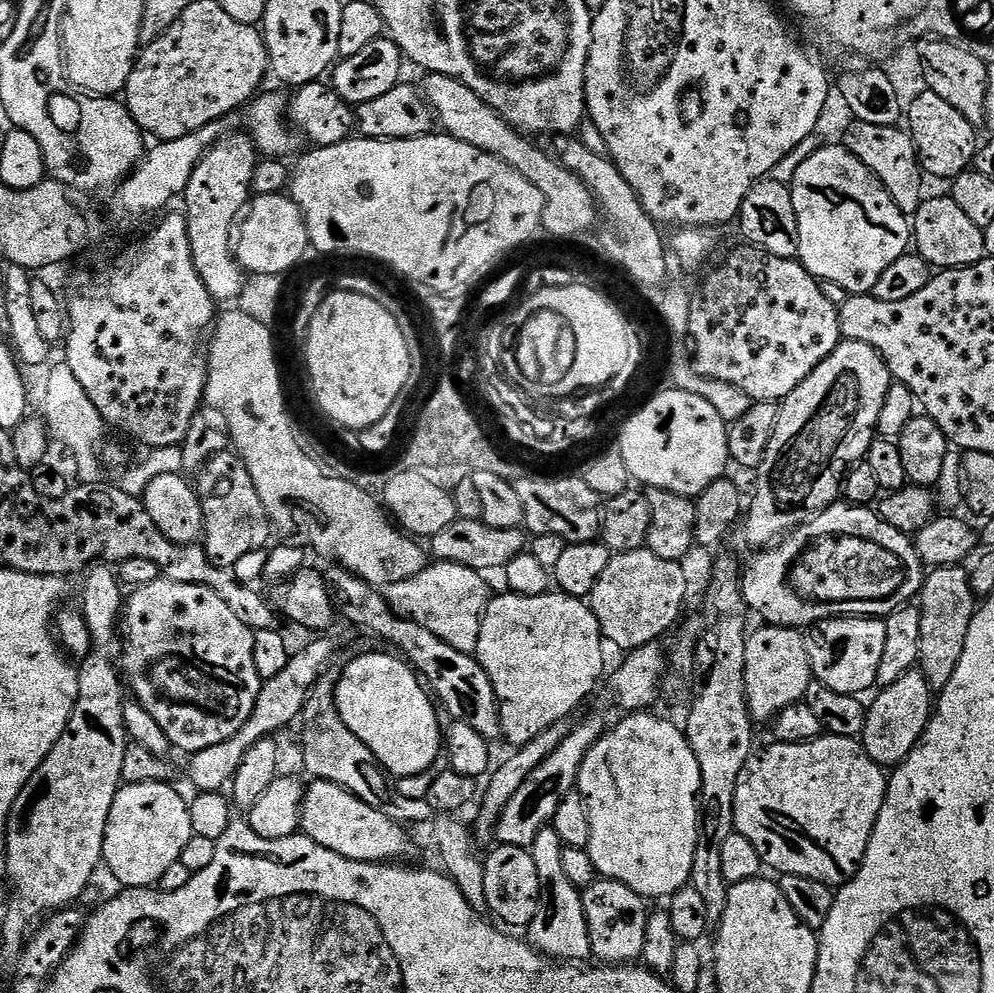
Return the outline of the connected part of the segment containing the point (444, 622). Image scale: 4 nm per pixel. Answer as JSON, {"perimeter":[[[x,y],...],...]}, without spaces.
{"perimeter":[[[432,562],[414,574],[414,578],[388,585],[386,597],[397,616],[424,626],[442,642],[454,646],[454,650],[472,654],[478,646],[480,620],[490,599],[488,584],[484,580],[487,579],[473,568],[458,566],[454,562]]]}

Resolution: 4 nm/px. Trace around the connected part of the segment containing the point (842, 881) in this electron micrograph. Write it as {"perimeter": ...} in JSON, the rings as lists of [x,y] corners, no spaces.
{"perimeter":[[[821,734],[816,740],[801,744],[772,742],[769,748],[753,751],[738,774],[734,794],[734,828],[758,850],[761,865],[773,868],[780,876],[814,878],[814,882],[843,886],[858,874],[866,858],[866,846],[882,802],[888,793],[885,769],[866,754],[859,739]]]}

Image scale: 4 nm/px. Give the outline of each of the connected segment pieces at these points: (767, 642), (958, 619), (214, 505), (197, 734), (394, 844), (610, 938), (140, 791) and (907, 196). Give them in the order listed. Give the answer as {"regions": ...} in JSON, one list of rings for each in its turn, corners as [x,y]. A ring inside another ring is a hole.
{"regions":[[[[760,626],[746,639],[746,702],[753,721],[771,721],[791,704],[803,701],[814,679],[810,658],[806,654],[804,632],[795,628]]],[[[964,566],[933,568],[925,575],[918,593],[918,607],[922,618],[922,635],[918,637],[918,670],[926,678],[933,693],[940,693],[954,678],[962,650],[966,650],[966,634],[978,607],[978,598],[971,588],[969,569]]],[[[235,451],[219,452],[198,474],[198,495],[204,511],[202,547],[214,566],[232,570],[246,554],[269,547],[268,539],[274,536],[266,506],[258,498],[258,490],[246,470],[244,461]]],[[[161,578],[146,586],[136,588],[133,593],[132,597],[130,595],[127,597],[122,609],[122,623],[118,628],[122,637],[122,651],[118,664],[122,669],[123,679],[126,681],[131,695],[140,702],[142,707],[149,712],[150,717],[154,718],[155,722],[165,731],[166,738],[169,739],[173,749],[181,748],[185,754],[191,754],[198,750],[206,750],[206,746],[218,746],[218,742],[226,742],[226,738],[234,738],[234,734],[238,734],[238,730],[242,730],[242,726],[246,726],[246,718],[250,718],[250,714],[254,710],[254,702],[258,702],[262,683],[258,669],[254,664],[255,632],[250,631],[246,622],[241,622],[231,612],[230,606],[226,606],[226,602],[222,602],[222,598],[218,598],[218,594],[214,594],[214,590],[210,590],[206,586],[194,586],[186,582],[174,582],[167,578]]],[[[313,779],[311,783],[305,787],[300,811],[303,835],[334,854],[367,864],[407,861],[404,859],[412,852],[412,840],[407,830],[399,824],[399,819],[362,802],[355,794],[334,782]]],[[[598,878],[583,889],[586,922],[590,930],[592,956],[608,966],[628,966],[642,957],[642,942],[646,942],[646,922],[650,911],[643,896],[634,894],[622,882]]],[[[151,780],[141,784],[124,784],[116,791],[116,797],[110,806],[110,818],[106,822],[103,863],[106,868],[108,864],[113,878],[124,888],[151,888],[159,885],[166,869],[180,863],[182,850],[186,850],[186,842],[190,842],[192,823],[189,801],[183,800],[172,786],[168,782]]],[[[852,120],[849,125],[842,137],[844,147],[875,174],[882,186],[886,186],[890,198],[894,198],[898,210],[902,210],[904,216],[915,216],[918,206],[926,198],[926,176],[920,167],[920,159],[916,156],[912,137],[900,126],[874,126],[871,122],[861,120]]]]}

